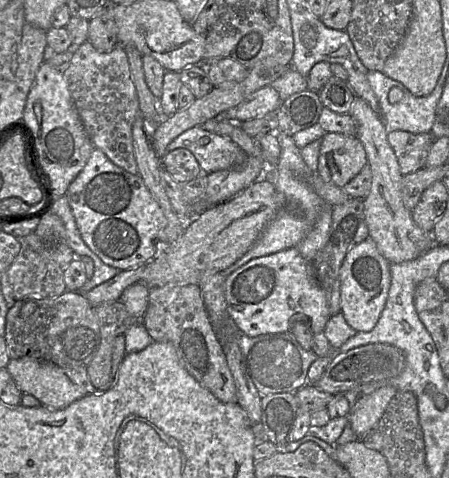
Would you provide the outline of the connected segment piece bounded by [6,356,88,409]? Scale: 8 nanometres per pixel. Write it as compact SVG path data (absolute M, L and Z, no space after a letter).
M24 356L6 366L22 393L37 398L50 409L63 409L88 393L74 384L57 365Z

